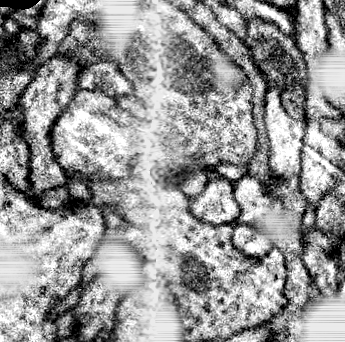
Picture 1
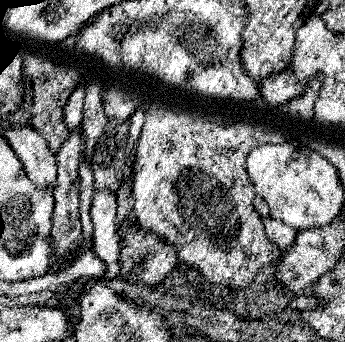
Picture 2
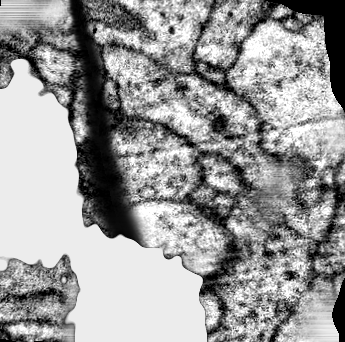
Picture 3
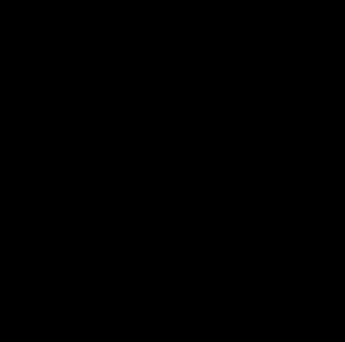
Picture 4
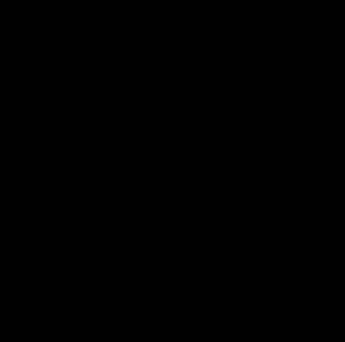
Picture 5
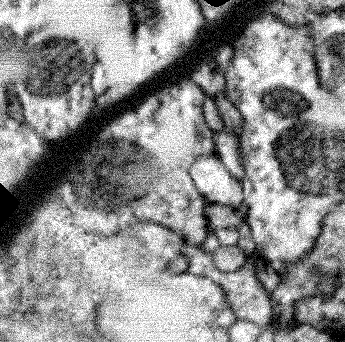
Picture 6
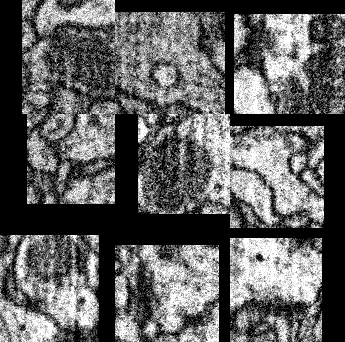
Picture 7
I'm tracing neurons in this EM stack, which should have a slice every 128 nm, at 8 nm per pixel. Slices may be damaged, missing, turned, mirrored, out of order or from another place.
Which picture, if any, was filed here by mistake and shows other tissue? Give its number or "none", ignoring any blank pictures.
none

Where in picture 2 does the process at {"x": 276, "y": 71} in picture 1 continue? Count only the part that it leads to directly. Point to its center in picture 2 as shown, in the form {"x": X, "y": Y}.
{"x": 94, "y": 124}

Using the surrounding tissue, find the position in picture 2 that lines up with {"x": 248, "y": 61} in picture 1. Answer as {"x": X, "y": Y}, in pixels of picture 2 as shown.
{"x": 134, "y": 222}

